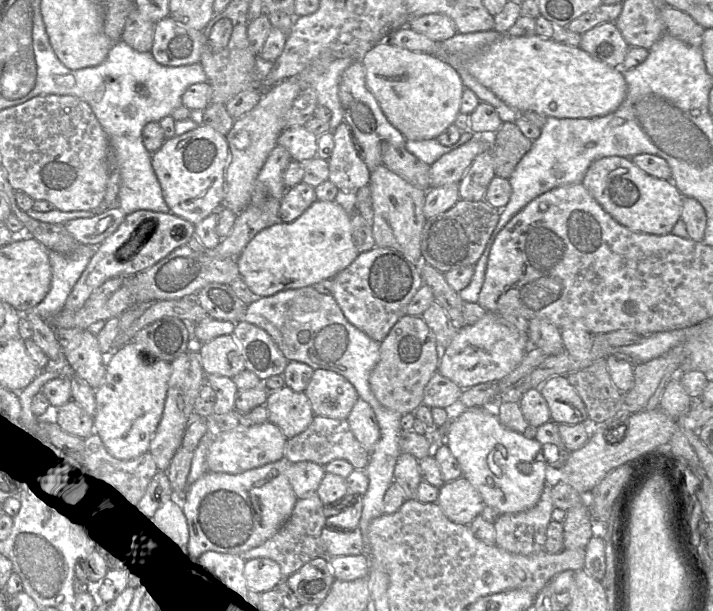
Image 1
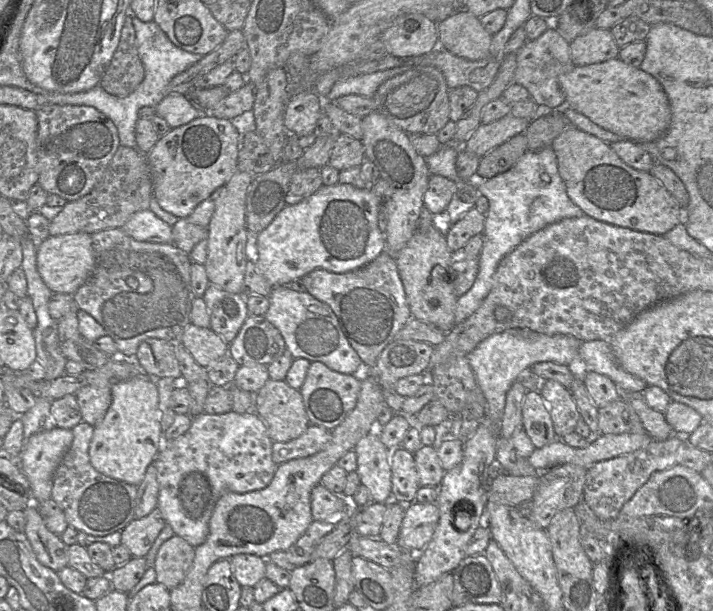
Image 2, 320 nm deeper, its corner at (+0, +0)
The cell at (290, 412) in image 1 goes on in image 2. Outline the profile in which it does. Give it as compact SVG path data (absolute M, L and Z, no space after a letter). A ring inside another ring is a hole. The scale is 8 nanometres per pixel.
M267 380L255 394L254 412L265 422L273 442L288 442L296 439L310 425L300 390L292 388L285 380Z

